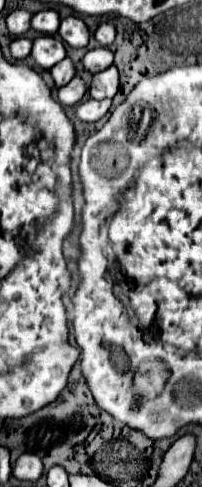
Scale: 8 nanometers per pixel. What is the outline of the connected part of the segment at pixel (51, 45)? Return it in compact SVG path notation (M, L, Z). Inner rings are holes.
M38 36L34 40L34 48L32 48L32 54L34 62L44 68L44 70L50 70L54 64L58 64L64 56L66 56L66 50L64 50L64 44L60 38L56 36Z

